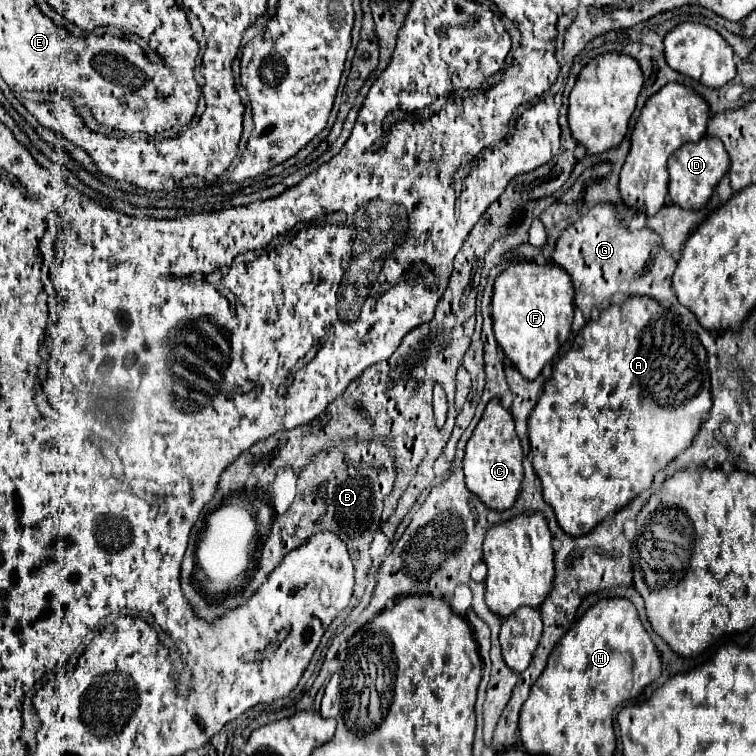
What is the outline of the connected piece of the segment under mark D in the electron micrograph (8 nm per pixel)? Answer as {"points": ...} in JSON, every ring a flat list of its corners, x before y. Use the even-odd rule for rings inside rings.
{"points":[[702,137,698,143,684,143,676,153,672,153,668,161,670,171,670,199,674,205,680,205,682,209,702,209,706,201,712,197,718,181,726,175,730,167,728,153,724,149,724,143,718,137]]}

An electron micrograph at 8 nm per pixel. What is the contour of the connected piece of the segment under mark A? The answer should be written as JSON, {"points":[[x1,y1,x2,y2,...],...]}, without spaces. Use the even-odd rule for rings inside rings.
{"points":[[628,297,622,307,610,305,598,319,588,321,574,337,570,351,556,363,528,419,532,465,560,527,568,535,580,537,646,491,654,475,690,447,710,407,706,349,678,313,650,297]]}

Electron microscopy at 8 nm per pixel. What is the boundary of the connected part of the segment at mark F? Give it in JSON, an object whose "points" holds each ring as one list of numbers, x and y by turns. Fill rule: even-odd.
{"points":[[512,263,494,283,494,333,504,355,528,379,536,379,546,363,568,343,574,319,574,287,564,269,552,263]]}

